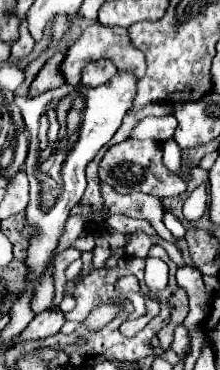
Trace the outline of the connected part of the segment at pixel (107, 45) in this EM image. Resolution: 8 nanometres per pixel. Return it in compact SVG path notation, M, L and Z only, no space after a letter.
M95 22L95 24L91 24L91 26L81 34L81 38L71 46L71 50L69 50L67 56L65 56L65 62L61 64L61 72L65 74L67 84L77 86L79 80L81 80L81 70L83 70L83 66L85 66L87 62L91 62L91 60L101 58L101 56L113 60L113 62L119 66L119 70L133 70L137 78L141 78L141 76L145 74L145 54L143 54L141 50L133 48L131 38L129 38L129 32L127 32L125 28L121 28L121 26L105 26L105 24Z

